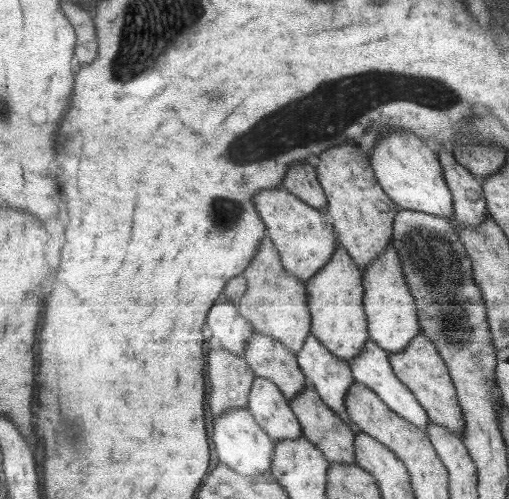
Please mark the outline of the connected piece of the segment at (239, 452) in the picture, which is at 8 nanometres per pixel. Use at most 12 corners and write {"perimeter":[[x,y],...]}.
{"perimeter":[[247,408],[214,419],[220,462],[270,472],[275,440]]}

